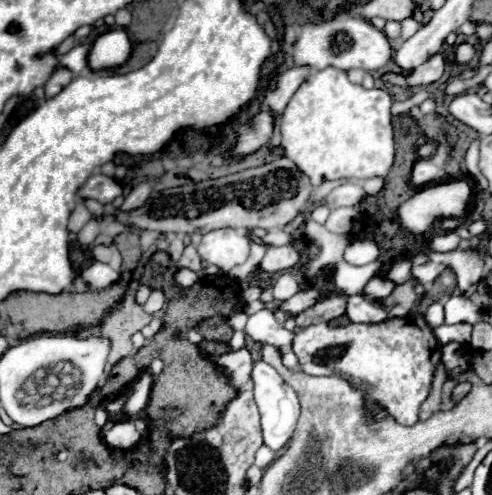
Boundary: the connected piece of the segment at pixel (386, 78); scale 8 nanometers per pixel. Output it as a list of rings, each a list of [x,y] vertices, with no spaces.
[[[442,53],[430,57],[428,61],[424,61],[420,67],[408,71],[408,73],[392,73],[386,71],[382,75],[384,83],[394,83],[400,87],[414,87],[414,85],[430,85],[434,81],[440,81],[444,77],[444,67],[446,67],[446,59]]]

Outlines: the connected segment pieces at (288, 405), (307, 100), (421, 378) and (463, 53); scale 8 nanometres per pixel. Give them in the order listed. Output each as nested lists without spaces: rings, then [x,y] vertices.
[[[262,359],[254,361],[252,381],[254,381],[254,401],[256,401],[256,405],[260,409],[260,417],[262,417],[264,445],[270,447],[272,451],[280,451],[296,429],[296,421],[300,415],[298,397],[296,397],[294,389],[280,377],[280,373],[274,367],[270,367],[268,363],[264,363]]]
[[[326,67],[314,71],[292,95],[288,101],[282,119],[282,147],[284,155],[304,171],[312,185],[318,187],[330,179],[372,179],[372,177],[386,177],[392,163],[394,163],[394,129],[392,129],[392,115],[390,115],[392,97],[384,89],[364,89],[348,79],[346,71]]]
[[[418,315],[418,323],[414,321],[414,317],[400,317],[400,319],[386,319],[382,323],[372,323],[372,325],[366,325],[366,323],[348,323],[348,325],[342,325],[342,327],[330,327],[328,323],[318,323],[318,325],[310,325],[306,329],[300,329],[294,337],[294,353],[300,357],[300,371],[304,371],[306,375],[316,375],[316,377],[342,377],[342,379],[352,379],[352,387],[354,389],[360,389],[362,395],[364,395],[364,407],[372,411],[374,415],[374,407],[382,407],[388,411],[390,417],[396,419],[396,423],[402,423],[402,425],[414,425],[418,423],[418,411],[420,411],[420,405],[428,399],[430,395],[430,389],[432,389],[432,377],[434,377],[434,369],[436,365],[440,363],[440,349],[442,345],[438,343],[434,331],[430,329],[430,325],[426,323],[426,319],[422,315]]]
[[[458,43],[456,47],[454,47],[454,63],[456,65],[466,65],[466,63],[470,63],[472,59],[474,59],[474,55],[476,55],[476,47],[472,45],[472,43]]]

